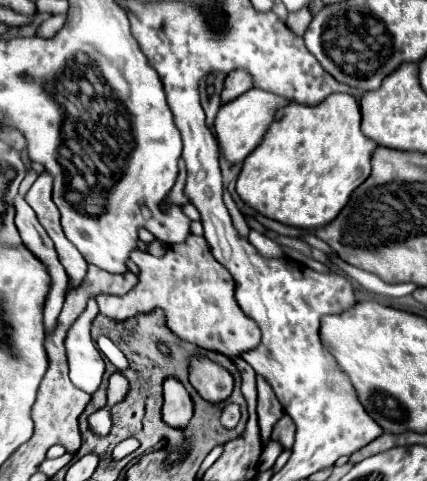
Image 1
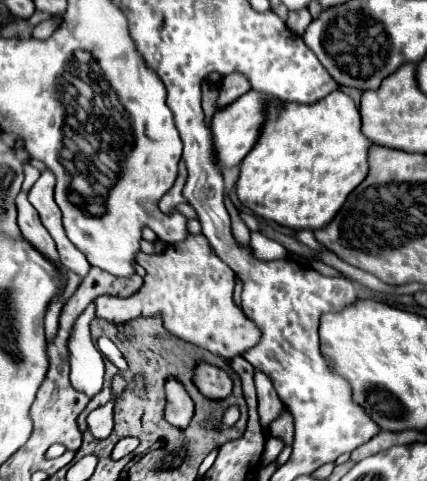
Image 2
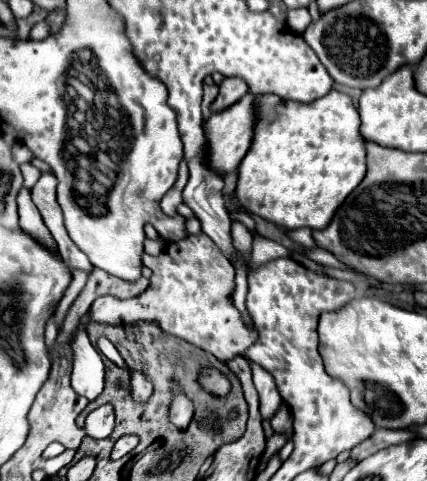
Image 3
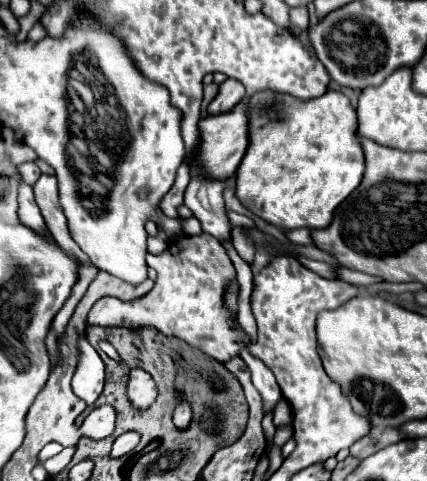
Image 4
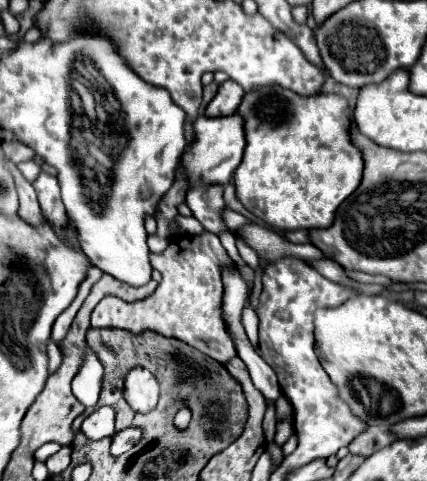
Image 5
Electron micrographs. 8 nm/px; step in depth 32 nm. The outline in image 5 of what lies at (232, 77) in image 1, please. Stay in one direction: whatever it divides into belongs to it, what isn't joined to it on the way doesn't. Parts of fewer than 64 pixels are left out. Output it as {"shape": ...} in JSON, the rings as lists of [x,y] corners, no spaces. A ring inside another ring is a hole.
{"shape":[[[226,80],[224,84],[220,84],[218,94],[216,94],[214,100],[208,104],[206,116],[214,118],[214,116],[234,114],[236,108],[240,106],[240,100],[242,100],[242,98],[244,98],[244,90],[240,88],[240,84],[236,84],[234,80]]]}

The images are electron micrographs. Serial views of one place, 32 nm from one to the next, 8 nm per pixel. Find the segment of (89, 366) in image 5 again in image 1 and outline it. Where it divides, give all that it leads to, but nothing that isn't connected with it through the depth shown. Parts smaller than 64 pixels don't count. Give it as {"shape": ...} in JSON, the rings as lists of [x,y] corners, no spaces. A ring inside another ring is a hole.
{"shape":[[[90,298],[86,312],[72,324],[64,342],[70,366],[70,380],[88,394],[100,388],[104,376],[102,354],[90,338],[90,324],[96,318],[96,314],[98,314],[96,298]]]}

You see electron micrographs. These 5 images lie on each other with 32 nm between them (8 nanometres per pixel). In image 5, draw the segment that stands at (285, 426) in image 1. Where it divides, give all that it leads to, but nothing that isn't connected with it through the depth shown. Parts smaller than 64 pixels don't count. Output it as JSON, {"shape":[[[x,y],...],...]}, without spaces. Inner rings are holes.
{"shape":[[[282,396],[276,400],[276,422],[288,420],[288,418],[292,418],[292,406],[290,406],[288,398]]]}

